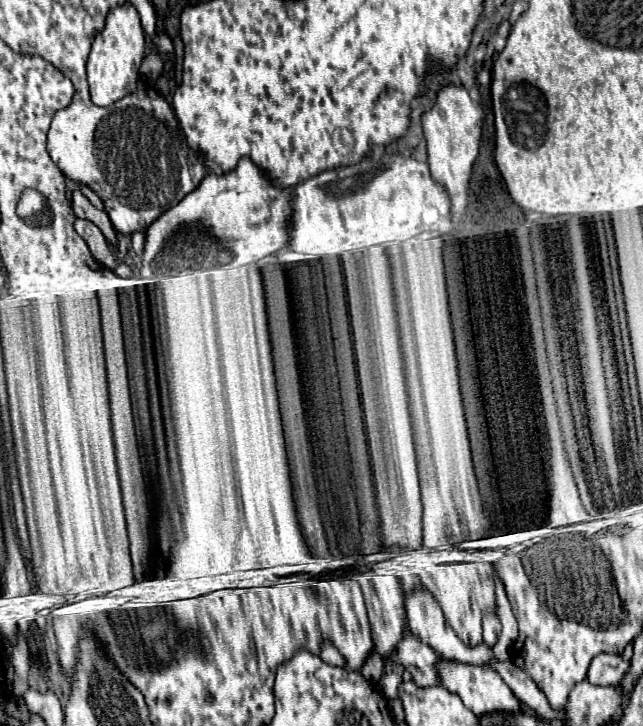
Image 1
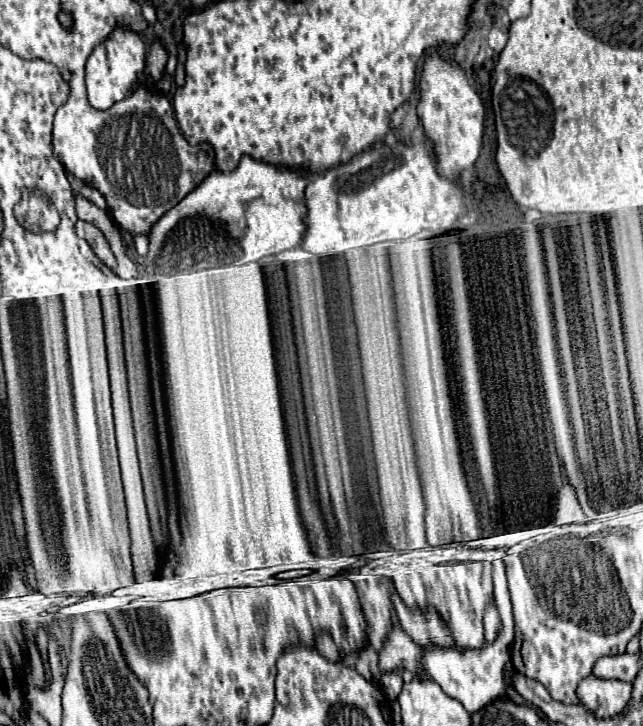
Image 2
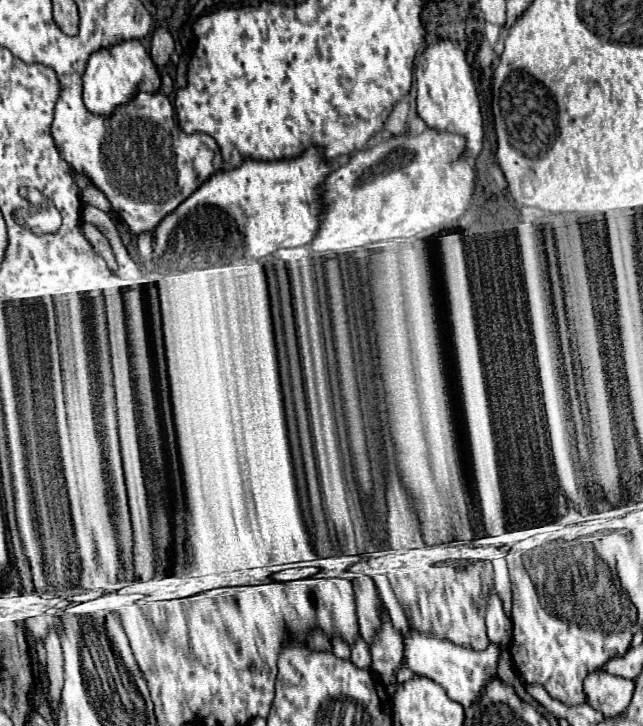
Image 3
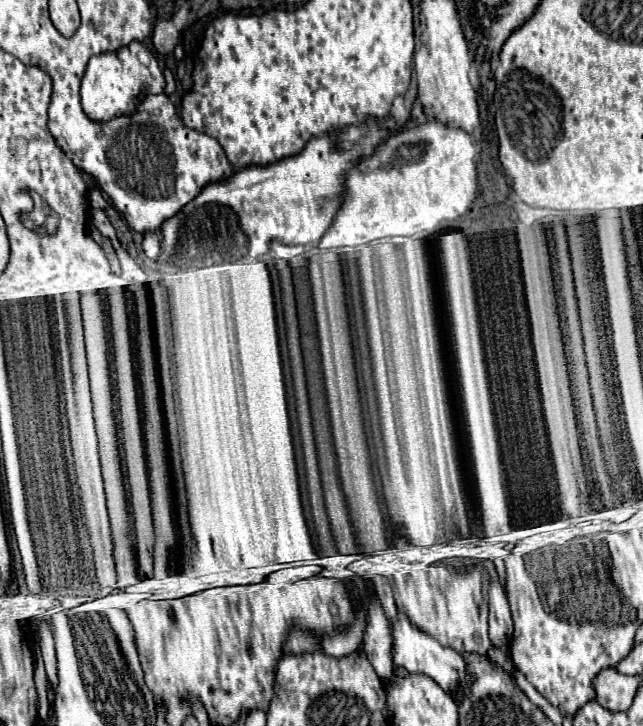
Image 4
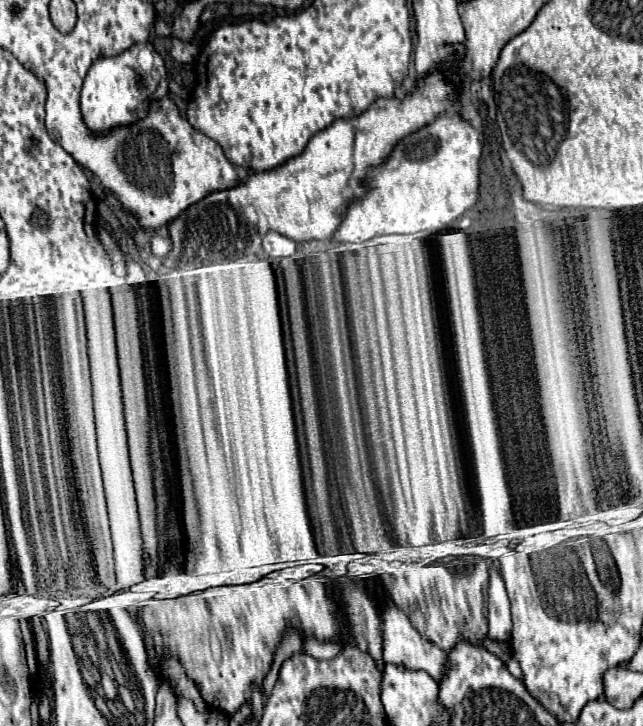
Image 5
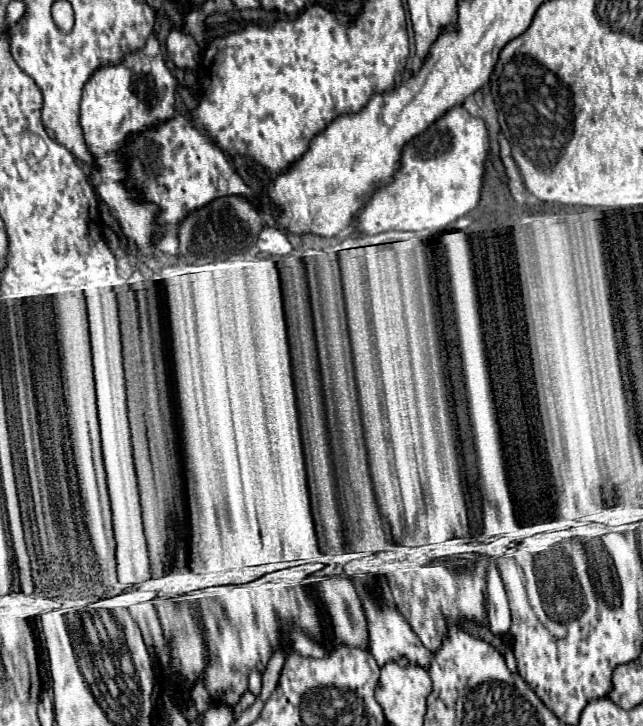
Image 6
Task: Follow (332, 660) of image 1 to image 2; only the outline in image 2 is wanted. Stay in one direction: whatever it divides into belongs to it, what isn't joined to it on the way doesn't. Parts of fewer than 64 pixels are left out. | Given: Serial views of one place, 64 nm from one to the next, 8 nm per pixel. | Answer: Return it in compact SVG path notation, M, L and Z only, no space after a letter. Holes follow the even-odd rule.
M318 634L314 648L316 648L322 656L328 656L328 660L344 660L344 658L338 656L338 646L334 644L334 640L332 640L330 634Z

